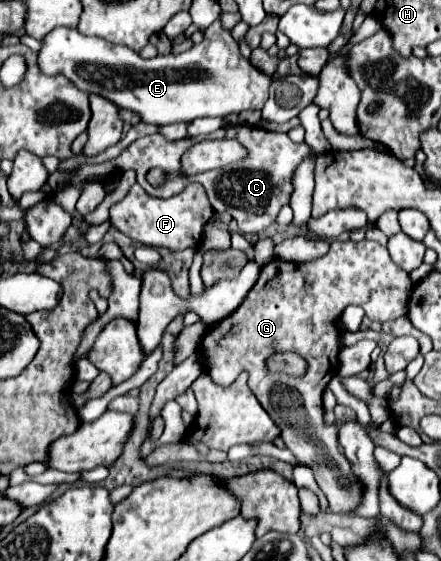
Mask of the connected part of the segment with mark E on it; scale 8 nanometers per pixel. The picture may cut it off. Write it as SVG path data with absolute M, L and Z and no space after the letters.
M215 20L201 44L189 52L155 56L143 60L127 46L115 46L107 40L83 36L79 30L55 28L41 40L37 66L47 76L63 74L77 88L99 94L119 108L135 110L143 122L163 126L173 122L191 122L201 116L229 116L245 110L261 110L267 102L267 92L273 76L261 74L247 58L241 56L237 42Z

